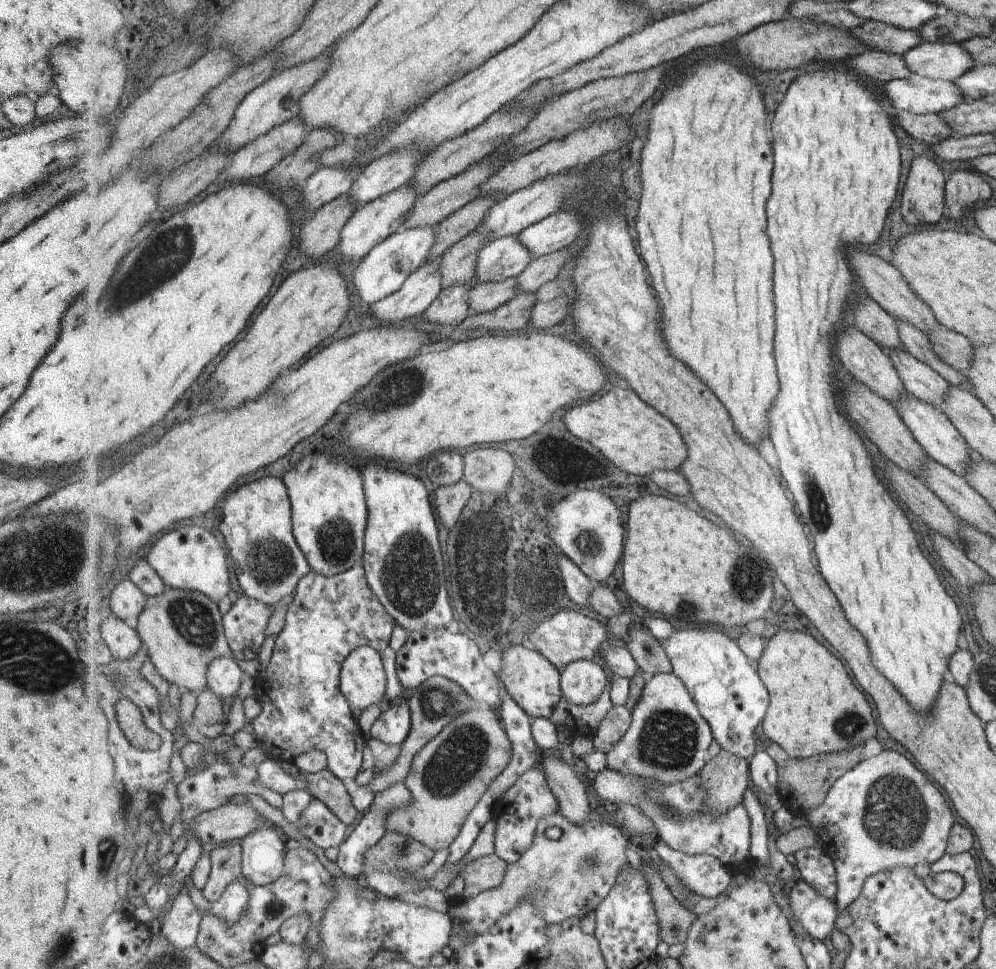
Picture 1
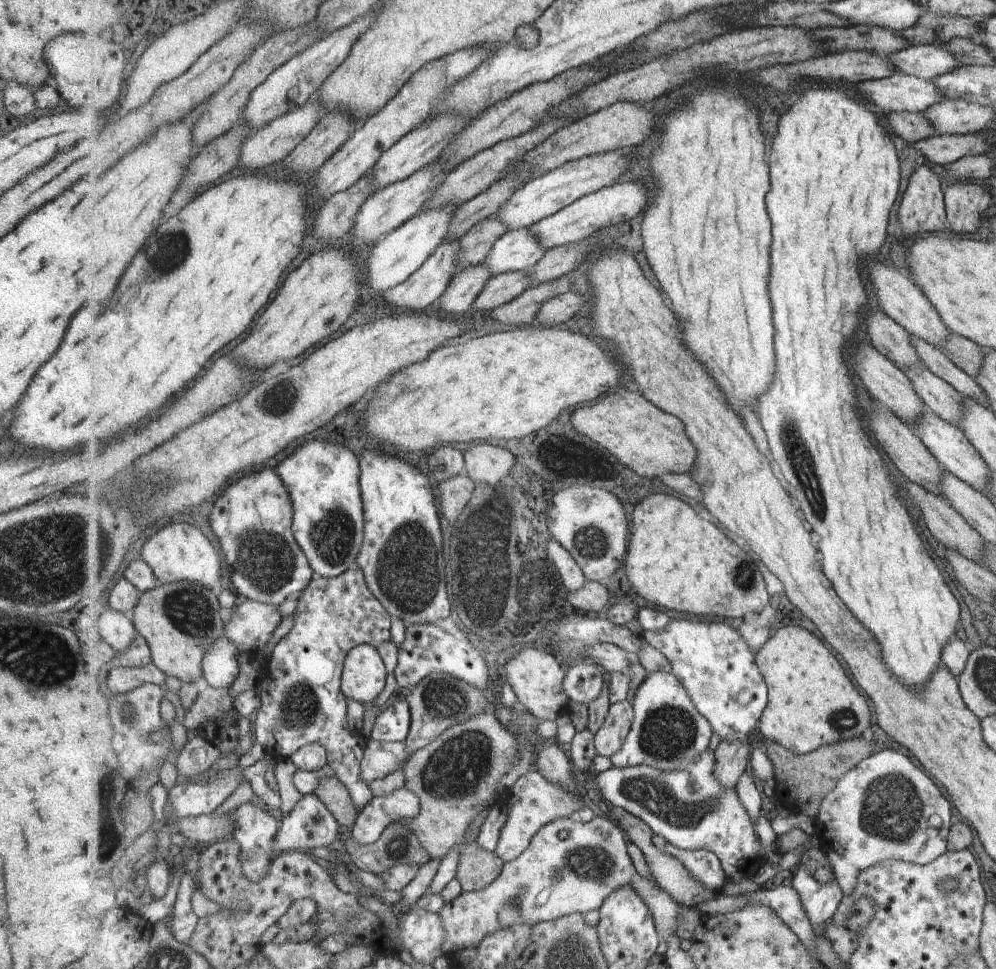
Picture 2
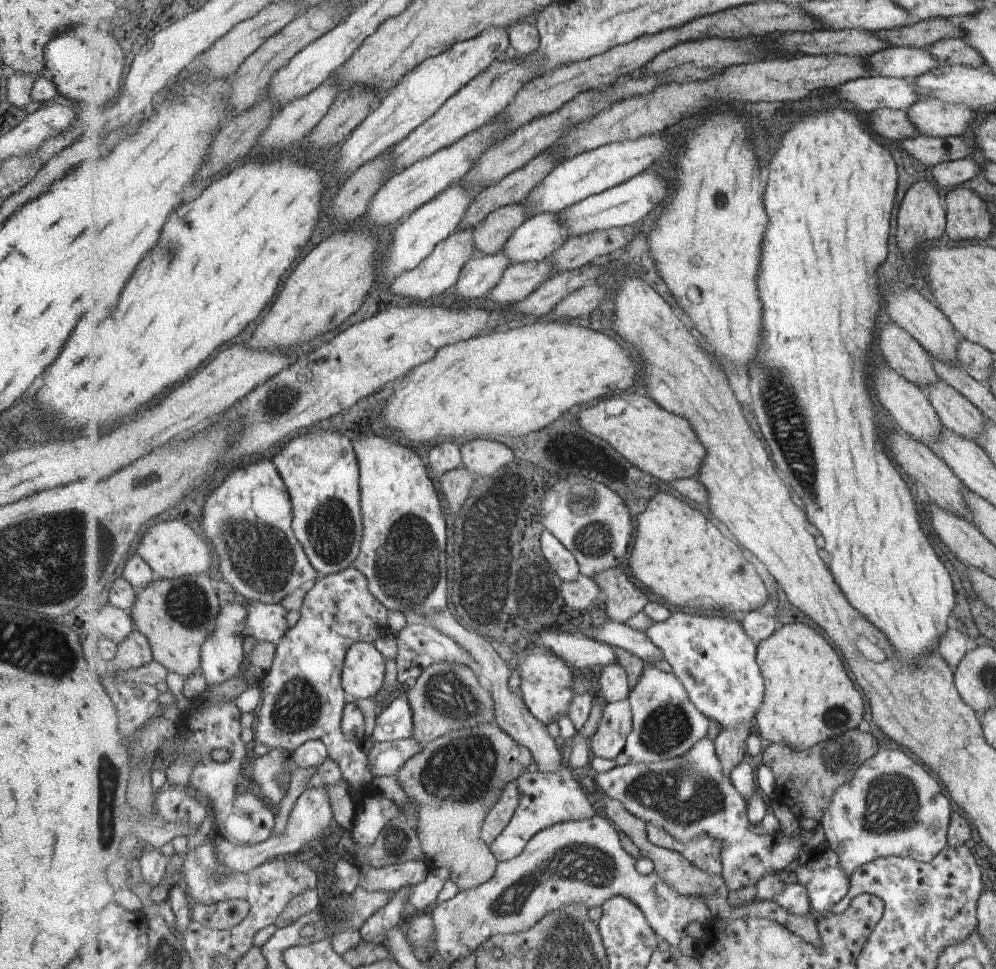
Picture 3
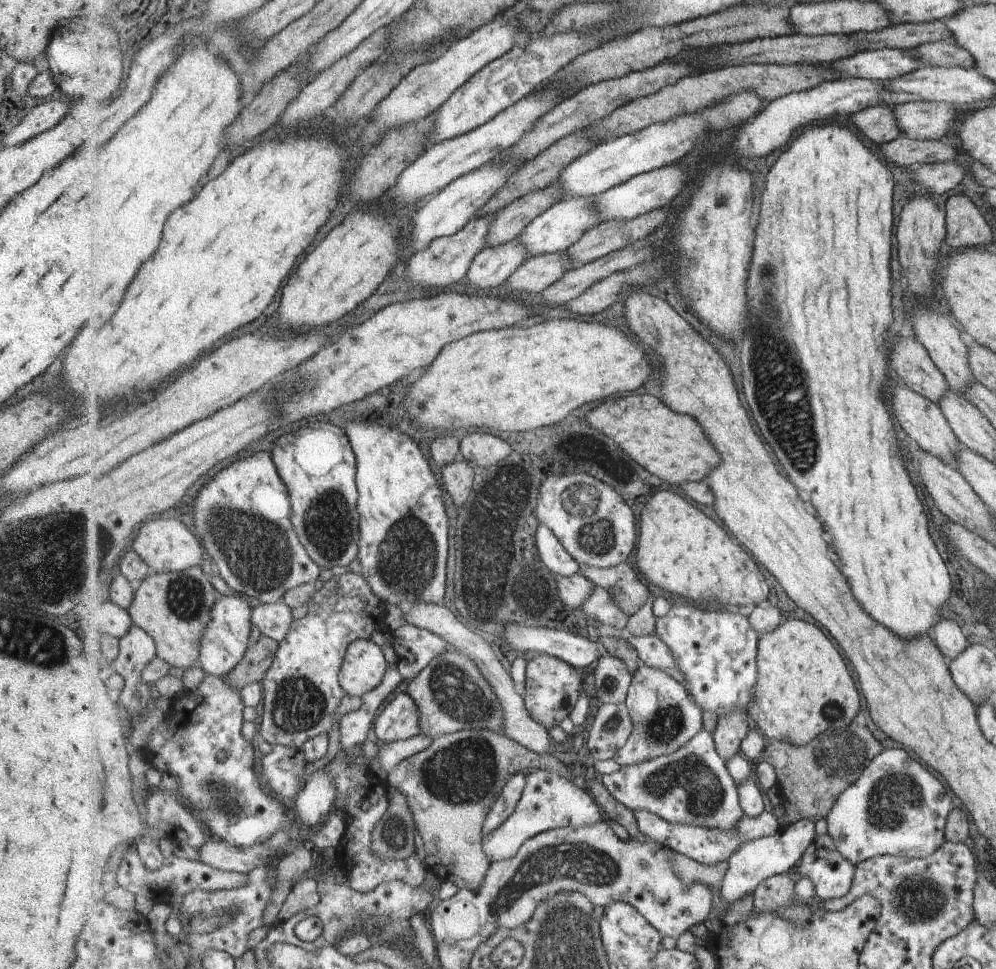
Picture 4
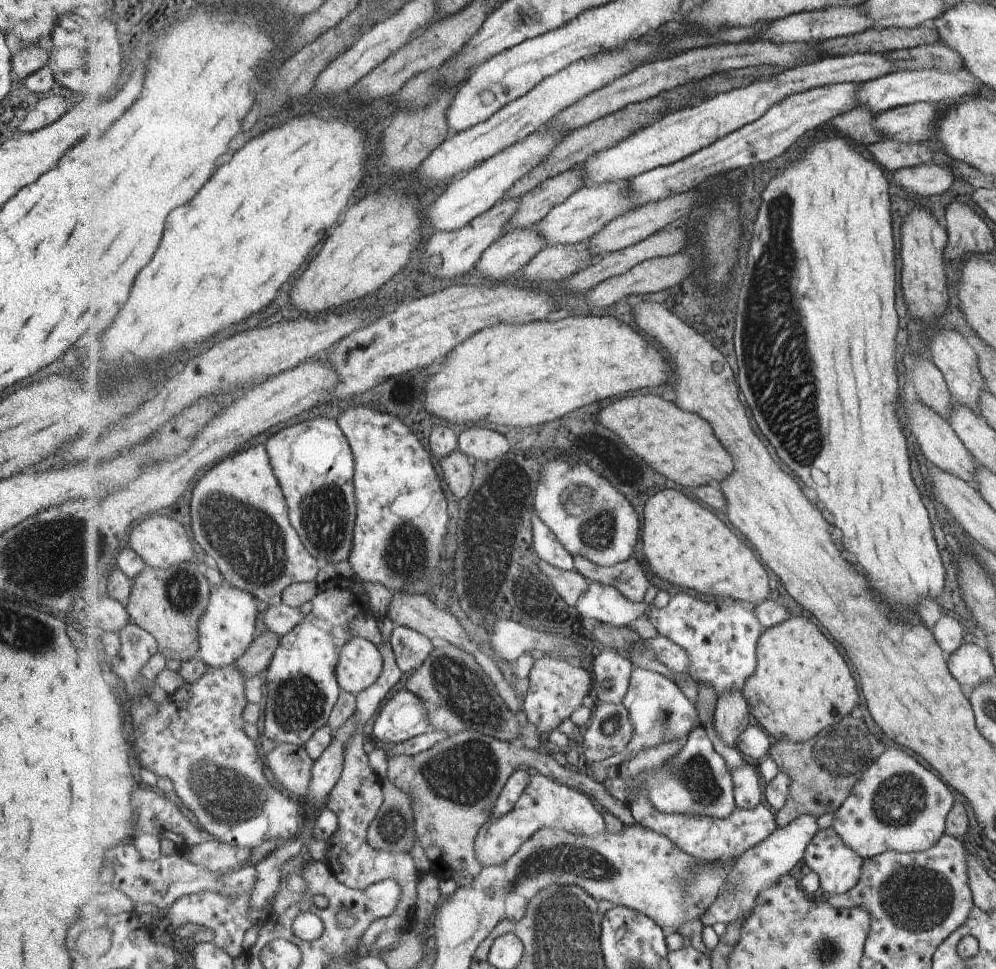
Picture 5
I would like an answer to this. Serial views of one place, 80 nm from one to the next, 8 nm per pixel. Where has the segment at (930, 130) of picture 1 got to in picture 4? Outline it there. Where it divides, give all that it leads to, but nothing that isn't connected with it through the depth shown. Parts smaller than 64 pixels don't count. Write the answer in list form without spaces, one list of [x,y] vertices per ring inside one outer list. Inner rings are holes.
[[[869,106],[853,115],[850,122],[857,126],[864,137],[877,147],[892,142],[899,136],[904,136],[899,130],[895,110],[891,106]]]

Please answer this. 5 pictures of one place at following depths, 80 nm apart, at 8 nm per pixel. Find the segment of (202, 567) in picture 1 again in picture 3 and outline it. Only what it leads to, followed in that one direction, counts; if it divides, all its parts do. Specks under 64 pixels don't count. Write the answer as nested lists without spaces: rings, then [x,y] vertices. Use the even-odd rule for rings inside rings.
[[[163,520],[152,525],[143,536],[136,552],[140,555],[154,574],[163,580],[195,576],[195,574],[209,574],[211,571],[211,548],[209,544],[183,520]]]

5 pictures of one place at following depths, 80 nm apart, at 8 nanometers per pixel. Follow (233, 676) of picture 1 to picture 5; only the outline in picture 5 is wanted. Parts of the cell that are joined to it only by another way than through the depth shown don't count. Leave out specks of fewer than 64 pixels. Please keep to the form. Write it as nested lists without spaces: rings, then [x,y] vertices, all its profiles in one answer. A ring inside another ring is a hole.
[[[222,582],[211,589],[211,598],[207,606],[207,612],[202,618],[200,633],[199,657],[208,668],[225,668],[235,664],[241,656],[245,655],[247,648],[253,645],[257,630],[256,597],[245,590]]]

